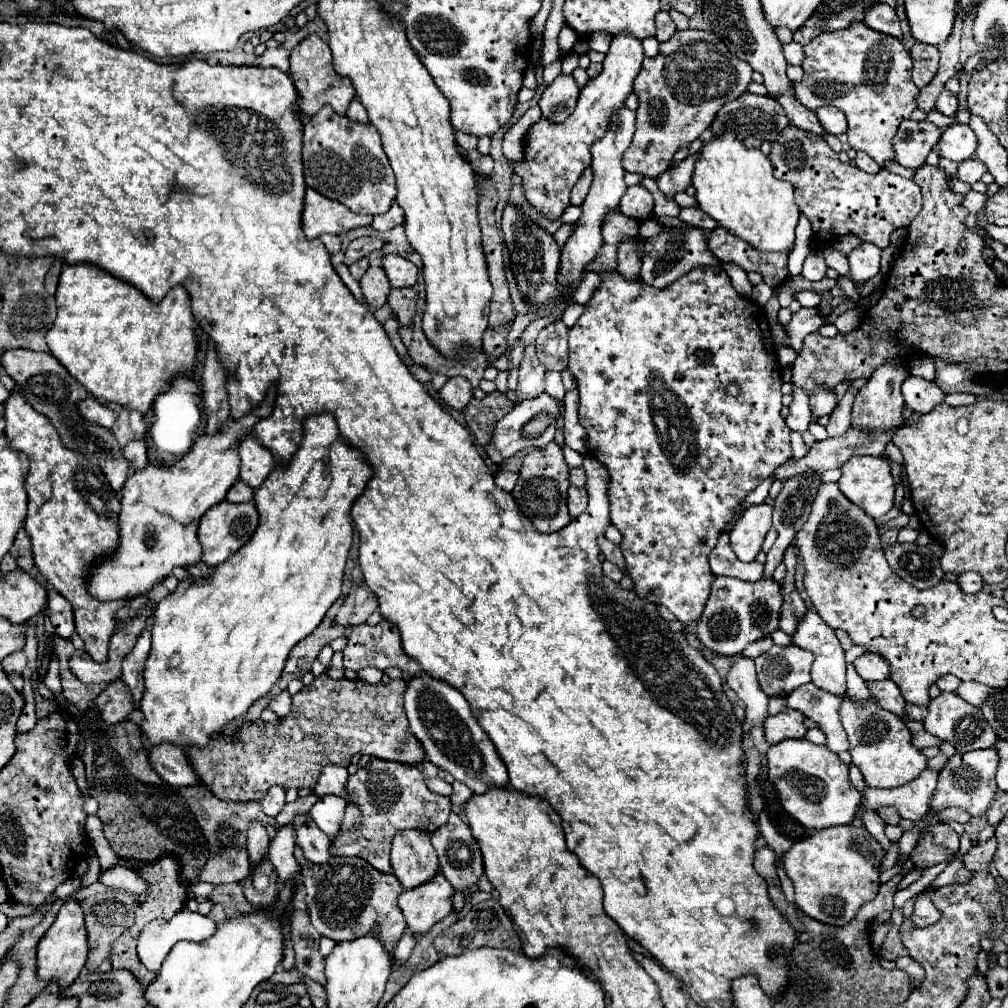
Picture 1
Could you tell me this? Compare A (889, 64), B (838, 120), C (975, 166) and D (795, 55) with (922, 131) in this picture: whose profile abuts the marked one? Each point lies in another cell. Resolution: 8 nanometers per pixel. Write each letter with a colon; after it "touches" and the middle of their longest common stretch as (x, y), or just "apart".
A: touches (893, 136)
B: apart
C: apart
D: apart

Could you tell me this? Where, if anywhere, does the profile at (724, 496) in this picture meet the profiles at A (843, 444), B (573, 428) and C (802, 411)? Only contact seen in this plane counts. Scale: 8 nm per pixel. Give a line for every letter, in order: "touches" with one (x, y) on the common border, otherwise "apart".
A: touches (779, 466)
B: touches (580, 422)
C: touches (787, 424)

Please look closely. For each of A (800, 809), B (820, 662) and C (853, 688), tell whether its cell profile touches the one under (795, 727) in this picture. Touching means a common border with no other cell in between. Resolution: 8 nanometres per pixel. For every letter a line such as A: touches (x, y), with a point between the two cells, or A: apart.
A: touches (787, 738)
B: apart
C: apart

